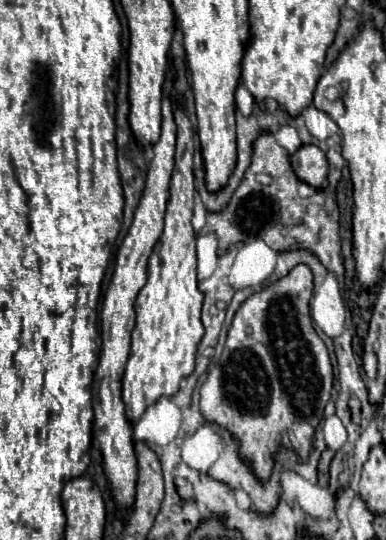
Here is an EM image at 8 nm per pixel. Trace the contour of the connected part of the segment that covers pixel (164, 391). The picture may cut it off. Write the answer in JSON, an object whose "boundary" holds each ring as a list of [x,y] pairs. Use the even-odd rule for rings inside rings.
{"boundary":[[[176,108],[174,120],[178,126],[176,164],[170,180],[164,232],[148,260],[148,282],[136,298],[136,328],[132,332],[132,350],[122,378],[122,400],[132,424],[136,424],[146,408],[158,398],[170,398],[178,392],[180,380],[190,376],[194,370],[198,342],[204,336],[204,324],[200,320],[204,292],[198,288],[196,234],[190,224],[194,208],[194,132],[188,116],[180,108]]]}

